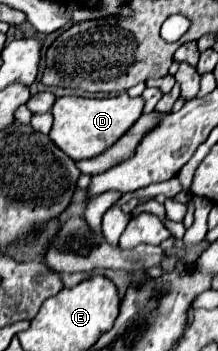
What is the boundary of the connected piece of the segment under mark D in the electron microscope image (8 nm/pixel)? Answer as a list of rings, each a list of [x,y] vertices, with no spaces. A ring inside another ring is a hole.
[[[128,93],[104,99],[84,99],[68,95],[68,97],[58,97],[52,111],[54,111],[54,125],[50,131],[50,139],[62,151],[66,151],[68,157],[82,161],[104,153],[140,119],[144,111],[144,97],[130,97]]]

